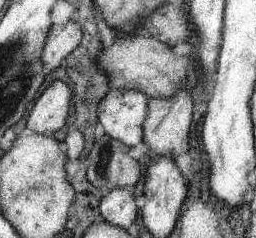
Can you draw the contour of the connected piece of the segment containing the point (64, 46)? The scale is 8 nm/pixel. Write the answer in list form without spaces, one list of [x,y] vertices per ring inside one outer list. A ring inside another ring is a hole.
[[[71,20],[66,25],[53,25],[48,43],[45,44],[42,57],[49,74],[58,71],[62,61],[68,57],[80,43],[82,43],[82,31],[76,21]]]

